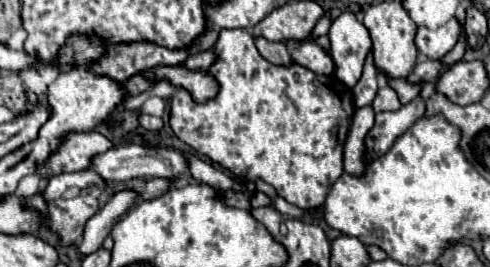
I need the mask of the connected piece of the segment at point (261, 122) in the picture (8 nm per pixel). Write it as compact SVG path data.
M241 28L241 30L223 30L223 32L219 34L219 40L215 42L213 54L217 54L217 60L215 60L215 64L213 64L207 72L209 72L209 74L215 78L215 82L219 84L219 92L217 92L215 98L211 98L211 100L199 104L199 102L195 102L195 100L191 98L191 94L189 94L185 88L179 88L179 90L173 94L173 98L171 98L171 116L169 116L169 126L171 126L171 130L175 132L175 136L177 136L179 140L183 140L185 144L189 144L189 146L191 146L193 150L197 150L199 154L209 156L213 162L217 162L219 166L227 168L227 170L229 170L233 176L237 176L237 178L247 178L247 180L261 178L261 180L265 180L267 184L271 184L271 186L277 190L277 194L279 194L281 198L285 198L289 204L297 206L297 208L301 208L301 210L315 212L317 208L321 208L323 202L325 202L325 196L327 196L327 188L343 174L343 146L345 146L345 140L347 140L347 136L349 136L351 118L353 118L353 114L355 114L353 92L351 92L343 82L339 82L335 76L319 76L319 74L311 72L309 68L305 68L305 66L301 66L301 64L297 64L297 62L291 62L289 66L277 66L277 64L267 62L267 60L259 54L259 50L257 50L257 46L255 46L255 42L253 42L253 36L251 36L247 30L243 30L243 28Z

